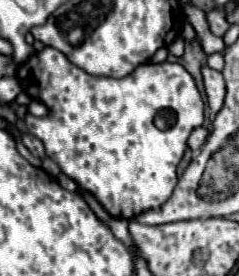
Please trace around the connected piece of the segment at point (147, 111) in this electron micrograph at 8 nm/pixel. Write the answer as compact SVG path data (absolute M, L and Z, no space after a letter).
M43 48L43 52L33 54L17 68L17 78L31 98L51 108L47 118L25 116L29 134L35 134L43 142L47 156L59 164L61 172L91 192L111 216L129 220L145 210L159 208L171 196L177 184L177 164L187 150L187 140L203 124L201 94L181 64L141 64L133 74L117 80L91 76L73 66L59 50Z

